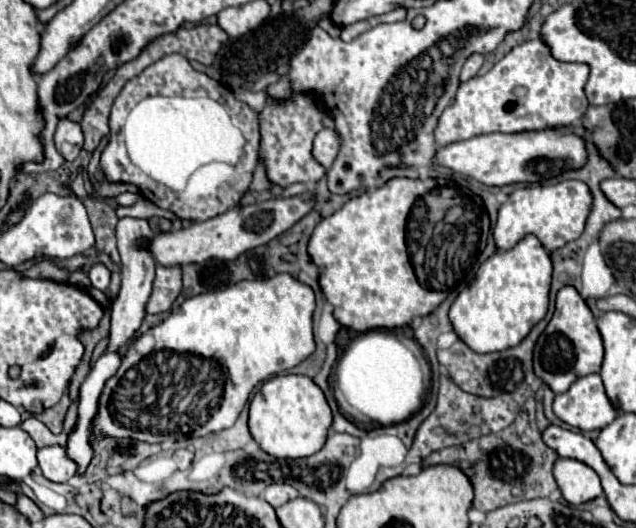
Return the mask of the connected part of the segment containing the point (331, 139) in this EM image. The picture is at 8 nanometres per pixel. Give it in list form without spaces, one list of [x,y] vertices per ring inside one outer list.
[[[322,129],[316,137],[314,137],[314,147],[312,147],[312,157],[322,165],[322,167],[330,167],[332,161],[336,159],[336,151],[338,151],[338,135],[334,129]]]

